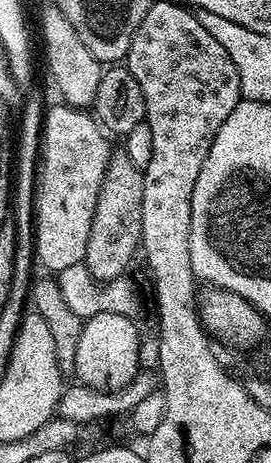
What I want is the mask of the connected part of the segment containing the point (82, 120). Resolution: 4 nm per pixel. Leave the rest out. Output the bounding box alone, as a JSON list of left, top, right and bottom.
[35,105,111,272]

